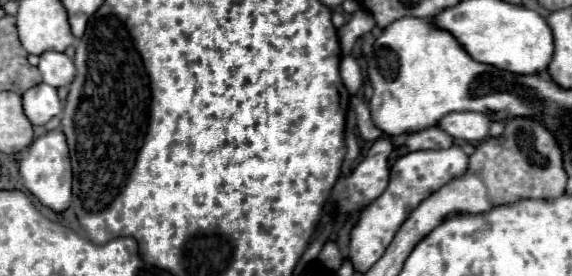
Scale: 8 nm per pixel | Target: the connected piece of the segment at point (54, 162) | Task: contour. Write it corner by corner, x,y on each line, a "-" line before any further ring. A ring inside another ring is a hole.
54,129
42,137
38,137
30,147
24,159
20,161
20,175
24,179
24,187
48,209
54,213
62,213
70,207
72,201
72,167
68,157
66,137
60,129

